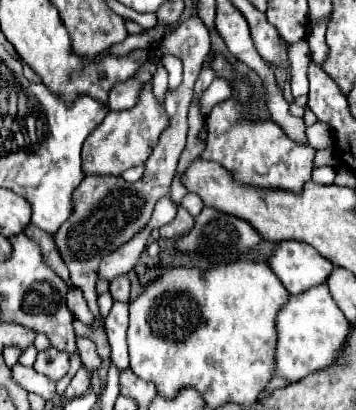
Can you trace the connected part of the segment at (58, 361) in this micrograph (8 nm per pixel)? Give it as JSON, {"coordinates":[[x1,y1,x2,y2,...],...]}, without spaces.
{"coordinates":[[50,346,48,350,42,350,42,352,38,354,36,364,34,364,34,370,36,370,38,374,44,374,44,376,48,376,50,380,58,382,58,380,62,380,62,378,68,374,68,370,70,370,68,354,64,354,64,352,60,352,60,350,56,350,56,348]]}

